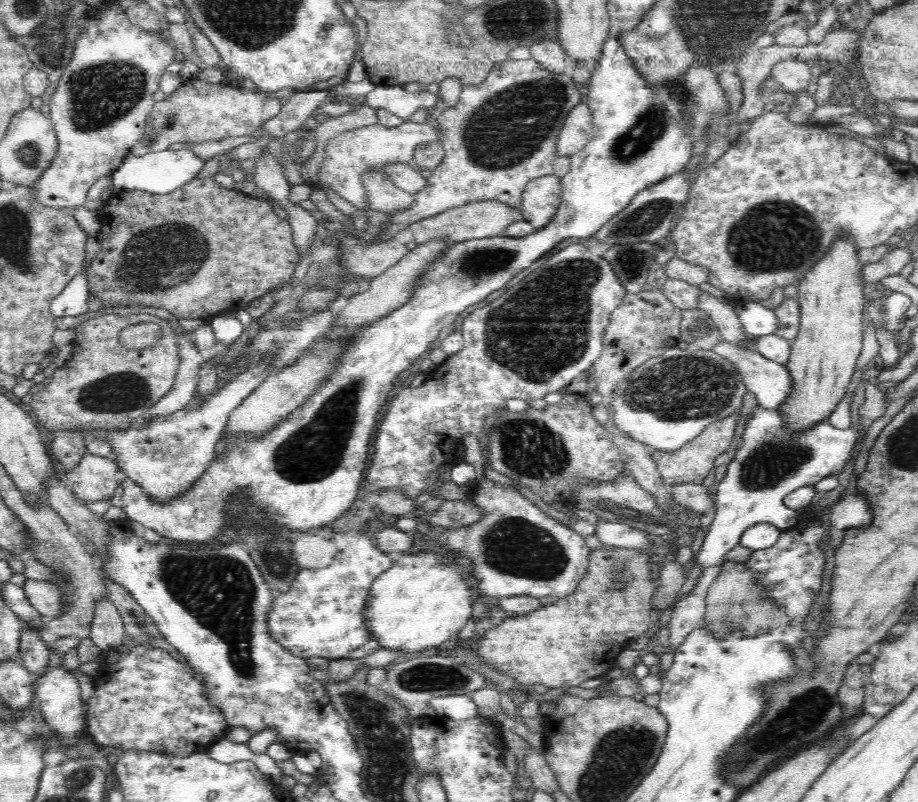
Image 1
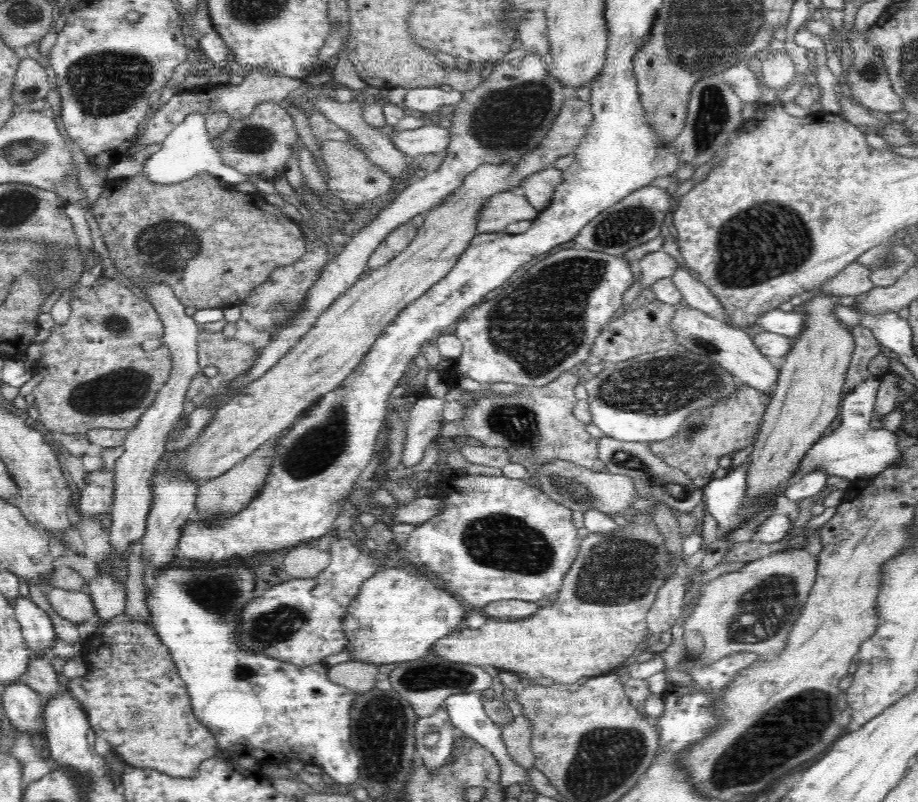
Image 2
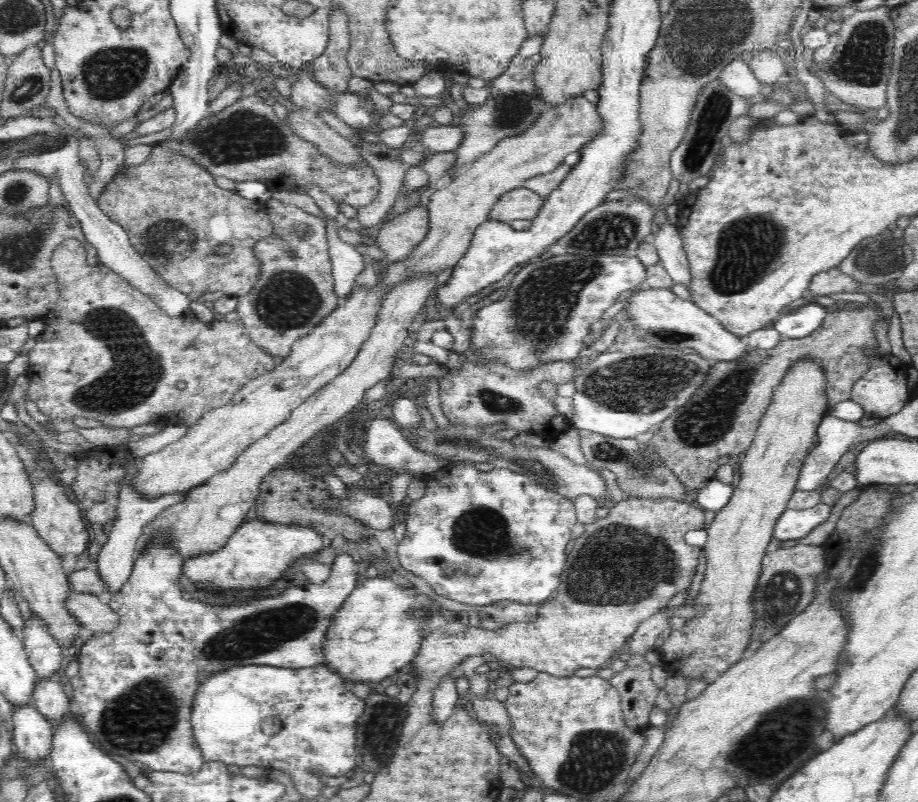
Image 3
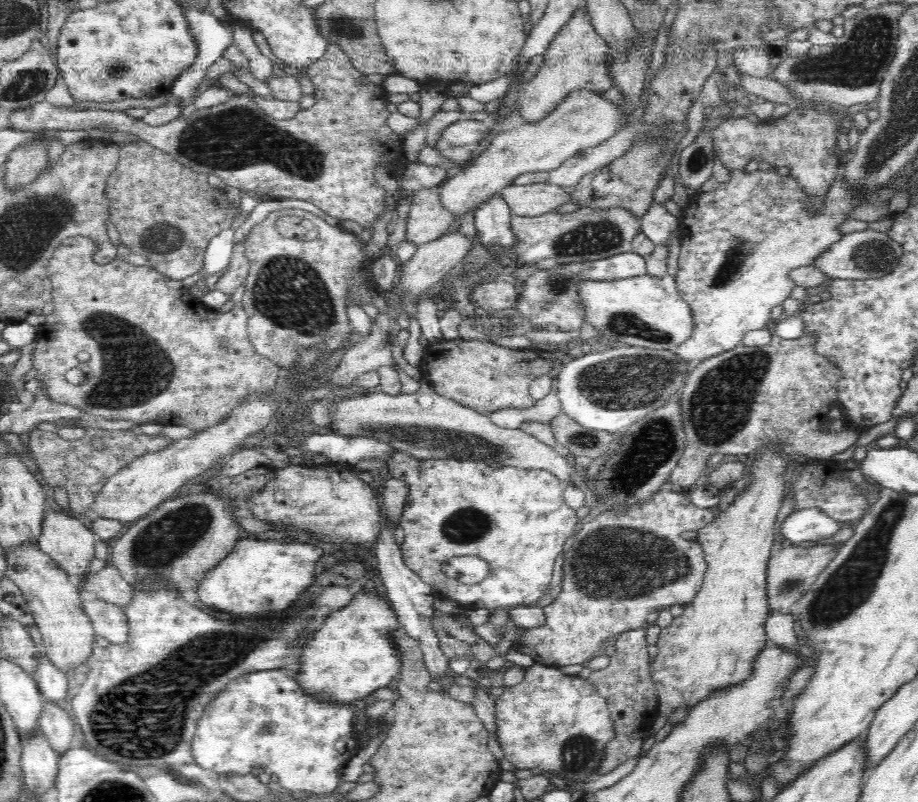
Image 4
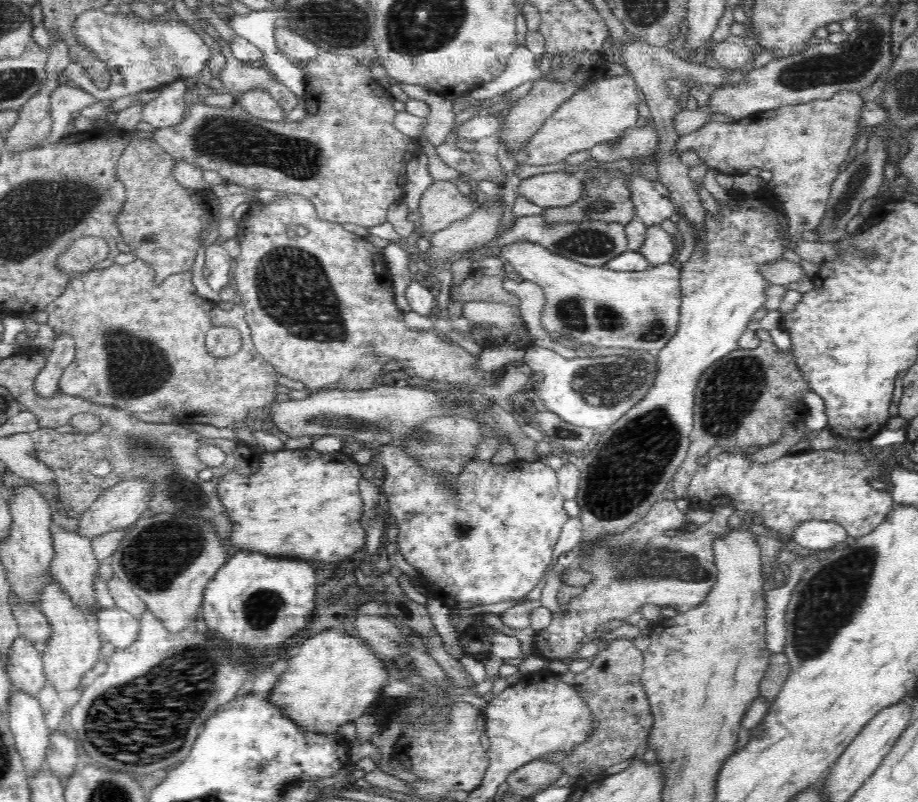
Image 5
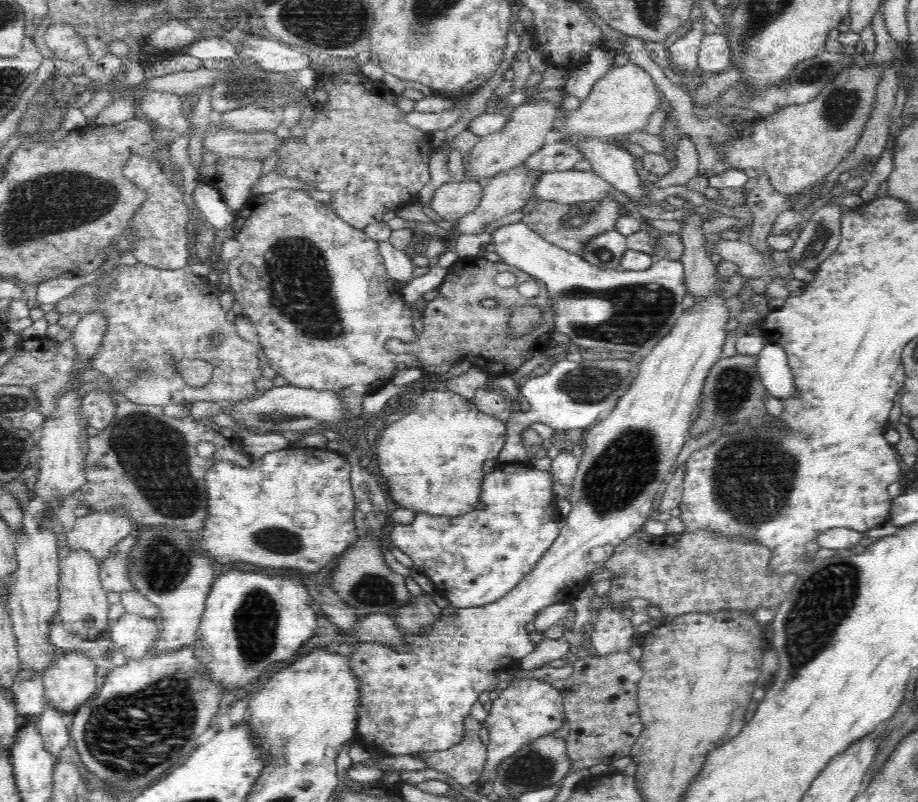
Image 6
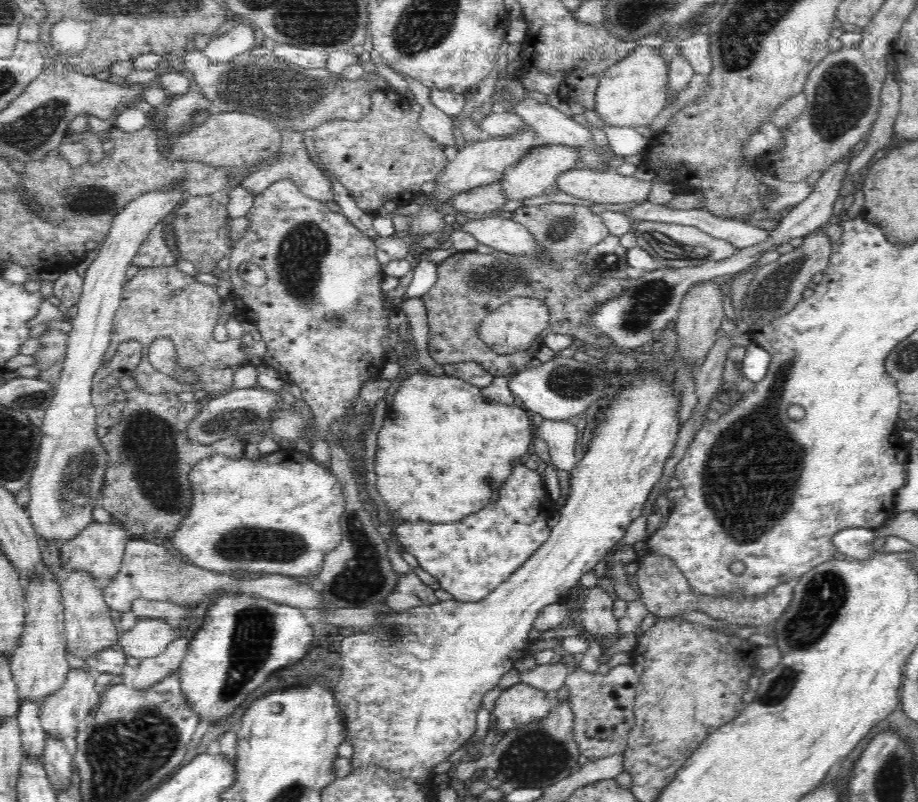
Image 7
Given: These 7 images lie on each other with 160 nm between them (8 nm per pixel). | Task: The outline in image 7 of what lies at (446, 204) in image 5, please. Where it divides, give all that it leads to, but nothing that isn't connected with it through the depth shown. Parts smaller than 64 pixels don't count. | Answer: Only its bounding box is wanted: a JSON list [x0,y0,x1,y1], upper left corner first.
[450,181,507,216]

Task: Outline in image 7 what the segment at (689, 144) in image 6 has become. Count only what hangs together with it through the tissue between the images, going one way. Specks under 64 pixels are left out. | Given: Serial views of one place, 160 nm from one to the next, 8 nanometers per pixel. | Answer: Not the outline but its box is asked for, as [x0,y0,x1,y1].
[553,169,652,204]

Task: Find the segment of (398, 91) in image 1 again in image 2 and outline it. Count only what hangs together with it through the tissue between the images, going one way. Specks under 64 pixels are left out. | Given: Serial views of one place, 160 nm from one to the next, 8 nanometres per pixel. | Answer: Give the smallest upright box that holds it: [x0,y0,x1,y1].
[401,86,463,115]

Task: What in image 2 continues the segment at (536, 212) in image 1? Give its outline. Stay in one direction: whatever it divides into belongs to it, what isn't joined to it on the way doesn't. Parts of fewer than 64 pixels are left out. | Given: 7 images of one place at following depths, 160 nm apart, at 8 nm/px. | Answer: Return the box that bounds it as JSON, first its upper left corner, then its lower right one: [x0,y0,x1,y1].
[522,168,563,212]

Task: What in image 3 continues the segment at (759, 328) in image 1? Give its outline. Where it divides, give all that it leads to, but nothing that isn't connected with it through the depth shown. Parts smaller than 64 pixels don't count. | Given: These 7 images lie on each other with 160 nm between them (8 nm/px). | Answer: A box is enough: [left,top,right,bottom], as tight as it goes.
[771,300,829,338]

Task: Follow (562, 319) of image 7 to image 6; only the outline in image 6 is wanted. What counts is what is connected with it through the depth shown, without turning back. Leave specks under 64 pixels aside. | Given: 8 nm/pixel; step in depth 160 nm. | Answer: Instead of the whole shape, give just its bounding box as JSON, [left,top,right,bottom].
[388,198,625,375]

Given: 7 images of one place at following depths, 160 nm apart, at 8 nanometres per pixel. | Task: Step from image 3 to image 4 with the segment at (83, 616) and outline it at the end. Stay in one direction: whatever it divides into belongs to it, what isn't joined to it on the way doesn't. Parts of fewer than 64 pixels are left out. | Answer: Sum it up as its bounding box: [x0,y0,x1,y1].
[81,599,128,645]

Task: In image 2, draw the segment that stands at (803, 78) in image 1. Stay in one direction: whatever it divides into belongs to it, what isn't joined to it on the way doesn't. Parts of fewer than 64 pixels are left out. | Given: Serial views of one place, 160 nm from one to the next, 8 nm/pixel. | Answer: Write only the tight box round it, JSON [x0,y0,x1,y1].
[760,51,797,91]

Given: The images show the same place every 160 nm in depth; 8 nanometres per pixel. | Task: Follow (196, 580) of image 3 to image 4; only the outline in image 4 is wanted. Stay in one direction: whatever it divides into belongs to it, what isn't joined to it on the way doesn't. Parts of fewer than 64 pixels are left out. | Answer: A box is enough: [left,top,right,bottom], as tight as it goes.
[195,538,322,619]

